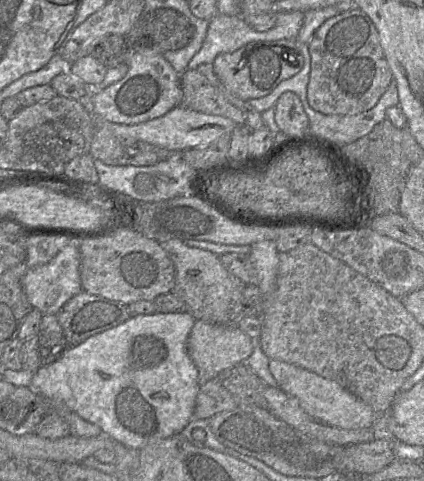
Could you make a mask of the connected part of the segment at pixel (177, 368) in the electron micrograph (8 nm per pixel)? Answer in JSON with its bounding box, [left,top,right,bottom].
[30,312,200,449]

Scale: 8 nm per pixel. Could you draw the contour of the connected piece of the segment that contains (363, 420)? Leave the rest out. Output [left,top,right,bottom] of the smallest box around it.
[269,359,377,430]

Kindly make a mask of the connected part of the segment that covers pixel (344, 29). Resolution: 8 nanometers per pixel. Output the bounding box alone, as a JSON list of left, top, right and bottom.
[307,7,392,115]

